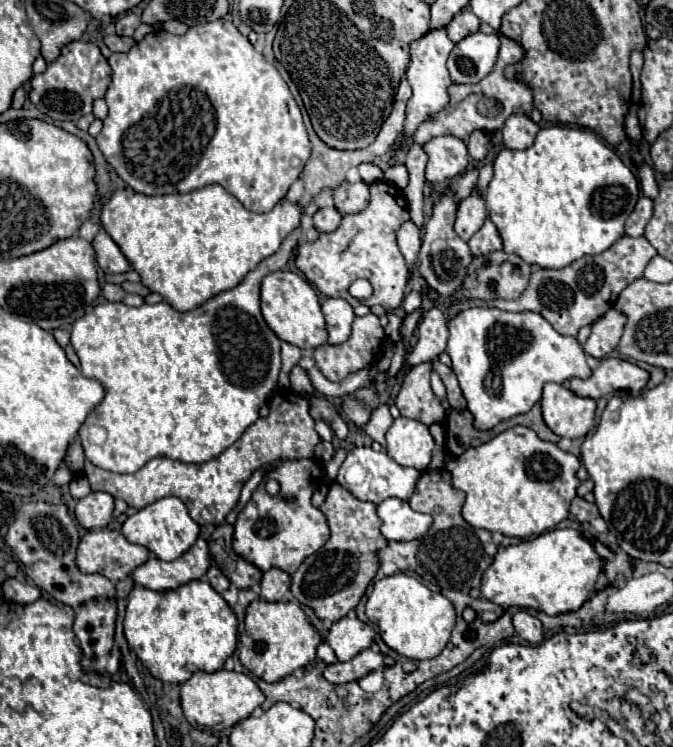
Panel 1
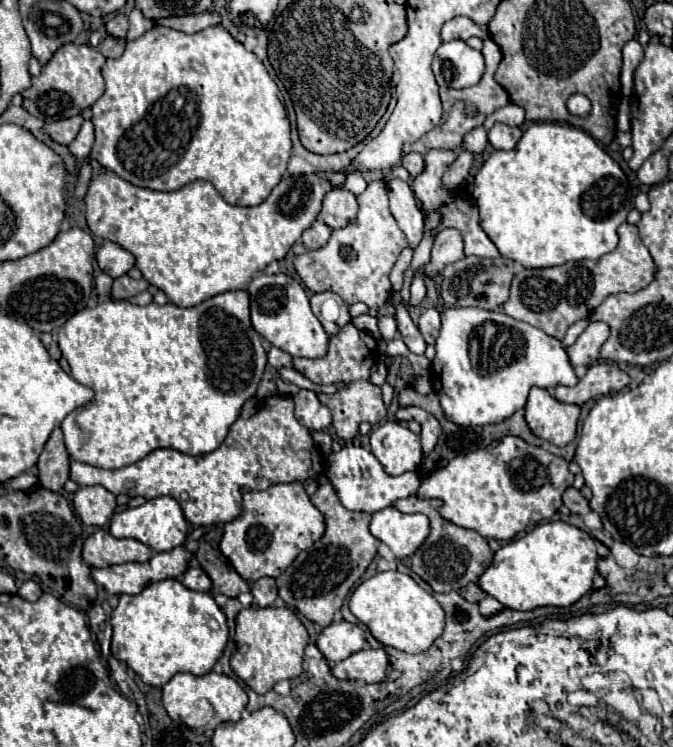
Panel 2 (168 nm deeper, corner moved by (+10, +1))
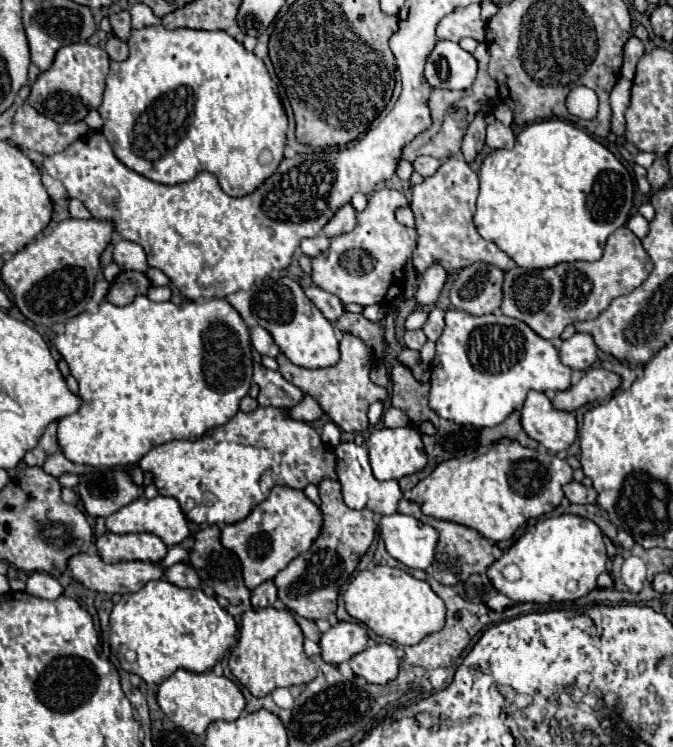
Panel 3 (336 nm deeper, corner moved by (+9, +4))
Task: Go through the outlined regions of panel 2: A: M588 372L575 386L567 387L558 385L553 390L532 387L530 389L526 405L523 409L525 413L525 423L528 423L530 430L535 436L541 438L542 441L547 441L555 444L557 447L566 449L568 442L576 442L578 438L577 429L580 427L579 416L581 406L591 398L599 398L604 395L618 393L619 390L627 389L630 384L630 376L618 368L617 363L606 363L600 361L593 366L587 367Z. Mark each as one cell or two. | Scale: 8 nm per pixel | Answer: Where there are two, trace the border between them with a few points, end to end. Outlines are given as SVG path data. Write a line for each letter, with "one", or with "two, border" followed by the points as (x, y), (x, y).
A: two, border (552, 390), (552, 394), (560, 401), (576, 403), (580, 406)

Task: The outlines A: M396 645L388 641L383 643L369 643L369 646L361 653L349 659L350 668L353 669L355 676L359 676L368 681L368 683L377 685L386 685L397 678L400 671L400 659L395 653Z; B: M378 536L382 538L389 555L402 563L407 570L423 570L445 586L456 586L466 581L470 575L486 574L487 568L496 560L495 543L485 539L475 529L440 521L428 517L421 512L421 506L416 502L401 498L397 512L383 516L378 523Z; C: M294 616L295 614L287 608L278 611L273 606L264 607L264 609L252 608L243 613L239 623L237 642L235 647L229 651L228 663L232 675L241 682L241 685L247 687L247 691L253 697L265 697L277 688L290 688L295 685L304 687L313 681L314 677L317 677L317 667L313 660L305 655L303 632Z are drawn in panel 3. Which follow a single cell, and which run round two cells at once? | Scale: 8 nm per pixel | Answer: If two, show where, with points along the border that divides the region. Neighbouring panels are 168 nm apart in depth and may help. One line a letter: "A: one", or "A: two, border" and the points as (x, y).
A: one
B: two, border (397, 512), (414, 516), (436, 530), (438, 538), (435, 558), (426, 569)
C: one

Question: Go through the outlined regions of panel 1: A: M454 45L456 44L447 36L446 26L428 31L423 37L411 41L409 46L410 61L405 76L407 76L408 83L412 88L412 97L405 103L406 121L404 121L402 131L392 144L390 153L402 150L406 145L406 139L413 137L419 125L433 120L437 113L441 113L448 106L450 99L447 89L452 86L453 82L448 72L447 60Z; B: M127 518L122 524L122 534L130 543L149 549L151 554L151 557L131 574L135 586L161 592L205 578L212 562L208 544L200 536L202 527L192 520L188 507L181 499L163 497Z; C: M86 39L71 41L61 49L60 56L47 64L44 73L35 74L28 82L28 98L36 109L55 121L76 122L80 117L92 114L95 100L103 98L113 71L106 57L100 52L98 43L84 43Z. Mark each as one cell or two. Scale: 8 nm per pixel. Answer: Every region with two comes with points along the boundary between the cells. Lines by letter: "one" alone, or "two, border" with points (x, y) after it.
A: one
B: two, border (199, 535), (187, 550), (173, 560), (164, 560), (153, 553), (151, 554)
C: one

